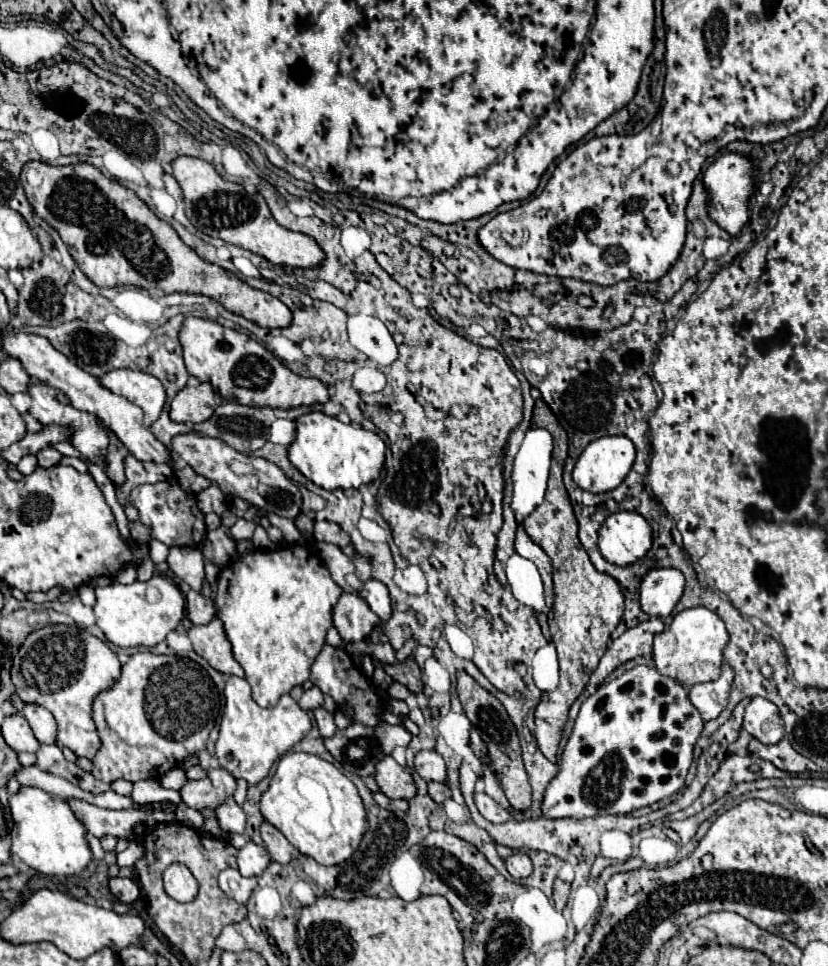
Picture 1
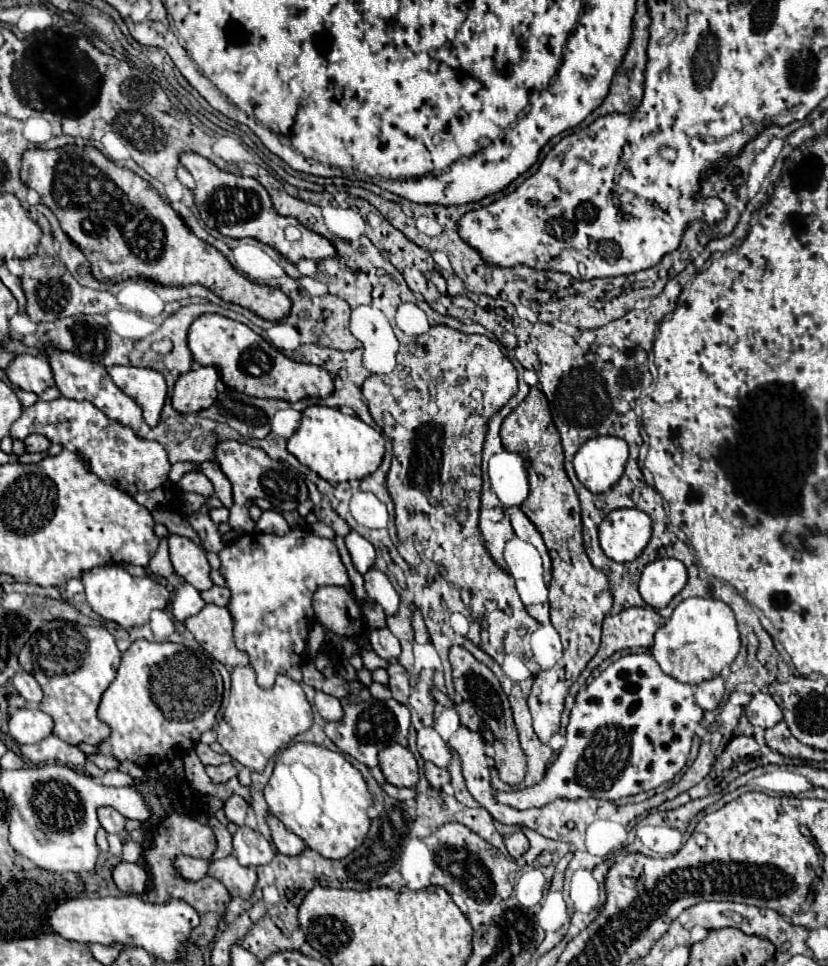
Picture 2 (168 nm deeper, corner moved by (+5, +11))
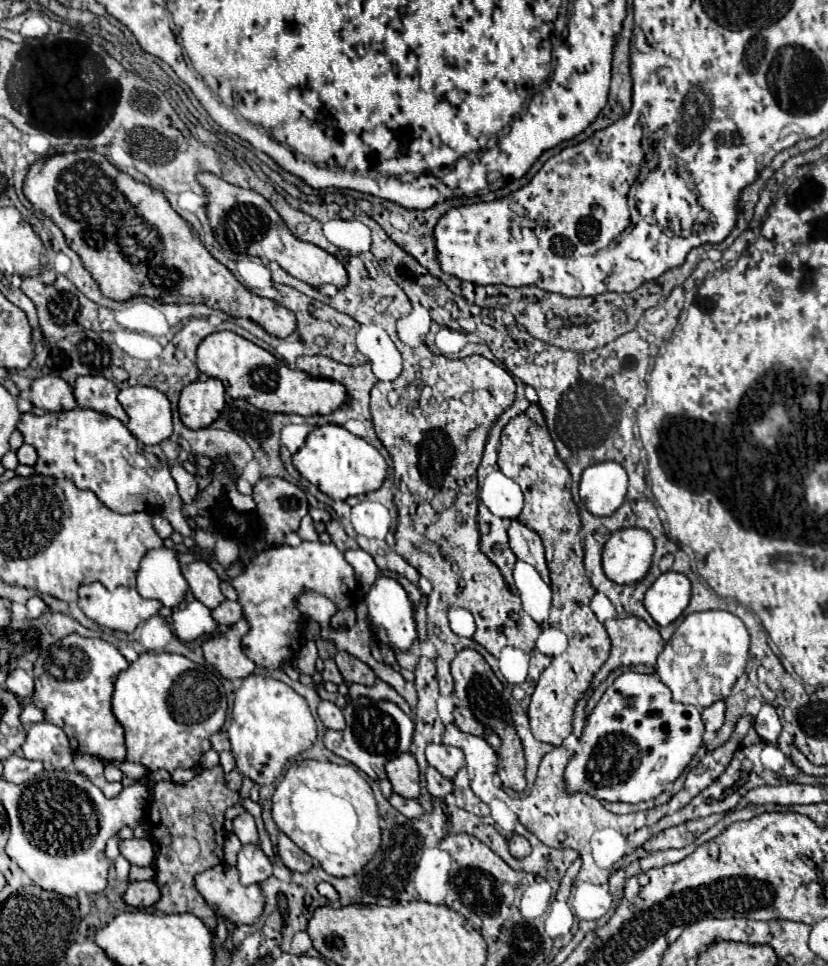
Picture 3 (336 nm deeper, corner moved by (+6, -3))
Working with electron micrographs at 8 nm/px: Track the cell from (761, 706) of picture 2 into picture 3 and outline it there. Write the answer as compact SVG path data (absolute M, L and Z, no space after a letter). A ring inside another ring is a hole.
M762 705L762 709L760 709L760 713L756 715L756 719L754 719L754 729L756 729L756 733L766 741L766 743L774 743L778 737L780 737L780 733L782 733L782 723L780 723L780 719L778 719L778 713L776 713L776 709L772 707L772 705Z

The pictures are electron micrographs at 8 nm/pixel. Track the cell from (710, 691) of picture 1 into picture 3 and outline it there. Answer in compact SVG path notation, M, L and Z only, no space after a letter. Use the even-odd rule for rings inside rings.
M724 701L702 709L702 721L706 725L706 731L718 731L724 723Z

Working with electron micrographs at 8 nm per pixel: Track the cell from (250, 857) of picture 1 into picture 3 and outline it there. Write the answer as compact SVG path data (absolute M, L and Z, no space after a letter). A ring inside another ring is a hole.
M242 845L240 853L238 853L236 869L240 871L240 881L244 885L262 883L264 879L268 879L272 875L272 863L262 853L260 845Z

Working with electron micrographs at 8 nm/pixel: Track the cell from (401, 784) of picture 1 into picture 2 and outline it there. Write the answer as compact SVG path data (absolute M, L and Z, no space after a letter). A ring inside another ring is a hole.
M389 745L379 753L379 767L385 779L395 787L415 787L419 769L413 753L403 745Z

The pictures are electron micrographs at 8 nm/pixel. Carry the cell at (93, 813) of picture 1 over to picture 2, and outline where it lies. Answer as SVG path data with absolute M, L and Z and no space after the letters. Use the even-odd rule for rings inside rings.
M101 807L99 809L99 821L101 821L101 827L107 831L107 833L115 833L119 837L125 837L129 835L129 831L125 829L125 817L121 813L117 813L115 809L109 809L109 807Z

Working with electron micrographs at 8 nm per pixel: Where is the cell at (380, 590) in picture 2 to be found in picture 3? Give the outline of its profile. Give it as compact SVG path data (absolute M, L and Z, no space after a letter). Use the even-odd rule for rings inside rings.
M380 575L372 589L366 595L366 603L368 603L368 615L370 615L370 623L376 629L378 639L384 639L386 643L390 643L392 649L402 649L406 651L412 641L418 637L416 635L416 623L414 623L414 613L412 613L412 603L404 591L404 587L392 579L392 577L384 577Z

